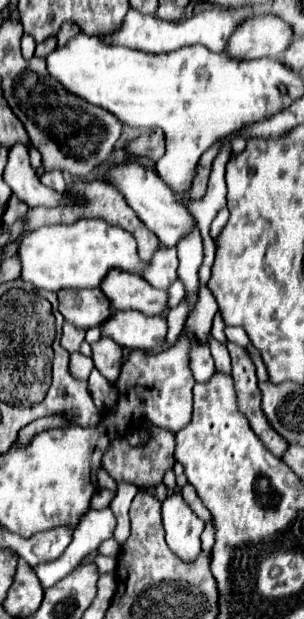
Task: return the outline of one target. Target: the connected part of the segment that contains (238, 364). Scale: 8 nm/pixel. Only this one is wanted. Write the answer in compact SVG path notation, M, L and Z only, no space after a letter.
M226 340L226 348L232 356L232 378L234 378L240 412L244 412L244 416L252 424L252 430L260 436L260 440L264 440L264 446L274 456L282 458L284 452L288 450L288 442L284 442L284 438L274 432L274 428L270 426L270 422L266 420L266 416L262 412L262 406L260 406L262 394L258 390L256 368L250 360L248 350L230 340Z

